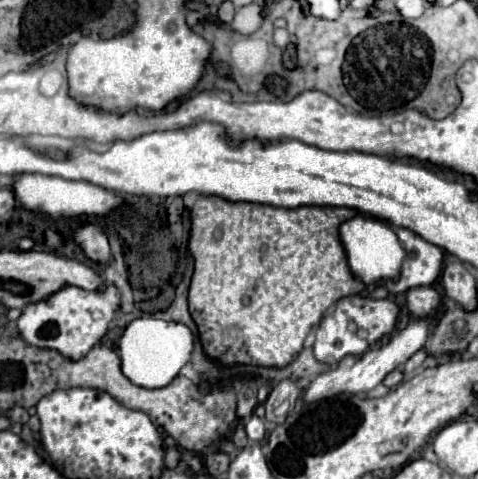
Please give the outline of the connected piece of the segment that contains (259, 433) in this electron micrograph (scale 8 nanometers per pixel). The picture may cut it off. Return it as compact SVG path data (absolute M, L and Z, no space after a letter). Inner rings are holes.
M251 416L245 424L245 430L247 430L247 436L251 442L261 442L265 438L265 420L259 418L259 416Z

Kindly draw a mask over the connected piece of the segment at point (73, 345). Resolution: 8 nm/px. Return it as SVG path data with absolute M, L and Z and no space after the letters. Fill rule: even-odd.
M65 286L47 300L25 306L21 318L17 320L17 330L21 332L21 338L31 346L53 348L71 360L79 360L107 334L107 324L113 320L117 308L119 290L115 286L107 286L101 292L87 292L75 286ZM97 312L101 312L101 318L93 320L93 314Z

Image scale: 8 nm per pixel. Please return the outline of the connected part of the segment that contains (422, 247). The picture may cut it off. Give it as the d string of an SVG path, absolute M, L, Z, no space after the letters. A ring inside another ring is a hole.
M397 228L399 242L403 244L407 258L403 260L403 270L399 280L385 282L389 294L401 294L415 286L429 286L437 280L443 266L443 252L435 244L427 244L421 236L407 228Z

